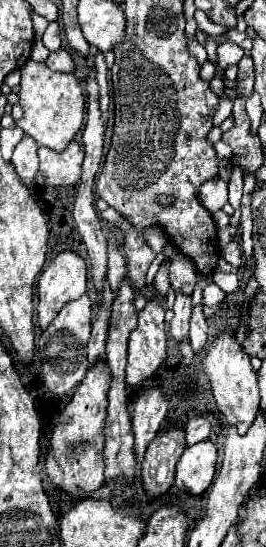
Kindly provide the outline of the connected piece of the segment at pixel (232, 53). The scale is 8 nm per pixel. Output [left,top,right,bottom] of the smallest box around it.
[218,42,244,68]

